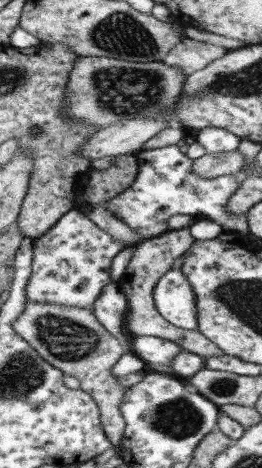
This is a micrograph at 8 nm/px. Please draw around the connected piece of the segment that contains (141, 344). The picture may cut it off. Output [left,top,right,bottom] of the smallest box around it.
[131,335,181,373]

